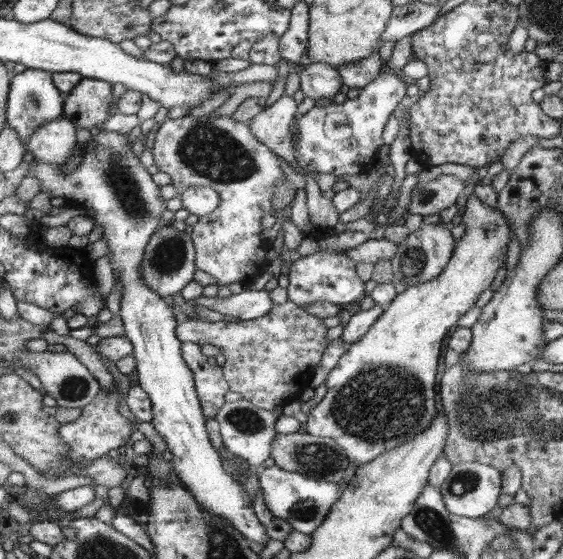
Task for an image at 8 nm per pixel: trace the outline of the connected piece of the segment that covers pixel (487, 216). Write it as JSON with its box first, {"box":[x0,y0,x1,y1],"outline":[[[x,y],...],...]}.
{"box":[306,194,514,467],"outline":[[[475,194],[469,196],[464,205],[464,213],[462,213],[462,224],[466,226],[465,234],[456,241],[451,258],[448,260],[447,266],[444,271],[438,276],[432,279],[432,281],[425,281],[424,283],[419,283],[418,285],[413,285],[412,287],[407,287],[404,292],[398,294],[382,312],[382,315],[378,317],[375,324],[359,339],[358,342],[351,344],[348,348],[347,353],[341,354],[339,362],[336,367],[330,371],[328,377],[325,379],[325,384],[327,392],[321,402],[318,403],[316,408],[310,411],[307,415],[308,421],[306,423],[306,433],[334,440],[336,444],[344,449],[346,457],[348,457],[348,463],[356,467],[362,467],[364,463],[370,463],[374,459],[379,458],[380,455],[394,449],[394,447],[400,447],[402,443],[408,442],[408,439],[412,440],[416,435],[420,435],[422,431],[426,431],[428,427],[431,426],[432,421],[434,421],[434,413],[436,413],[436,375],[438,375],[438,359],[440,359],[440,349],[442,349],[442,341],[444,337],[448,335],[448,331],[458,323],[458,319],[478,301],[478,297],[482,295],[482,291],[490,287],[496,271],[500,267],[500,264],[506,260],[506,251],[508,249],[508,243],[510,241],[510,235],[514,234],[512,230],[512,224],[508,224],[503,211],[499,210],[499,207],[491,208],[480,203],[479,199]]]}

